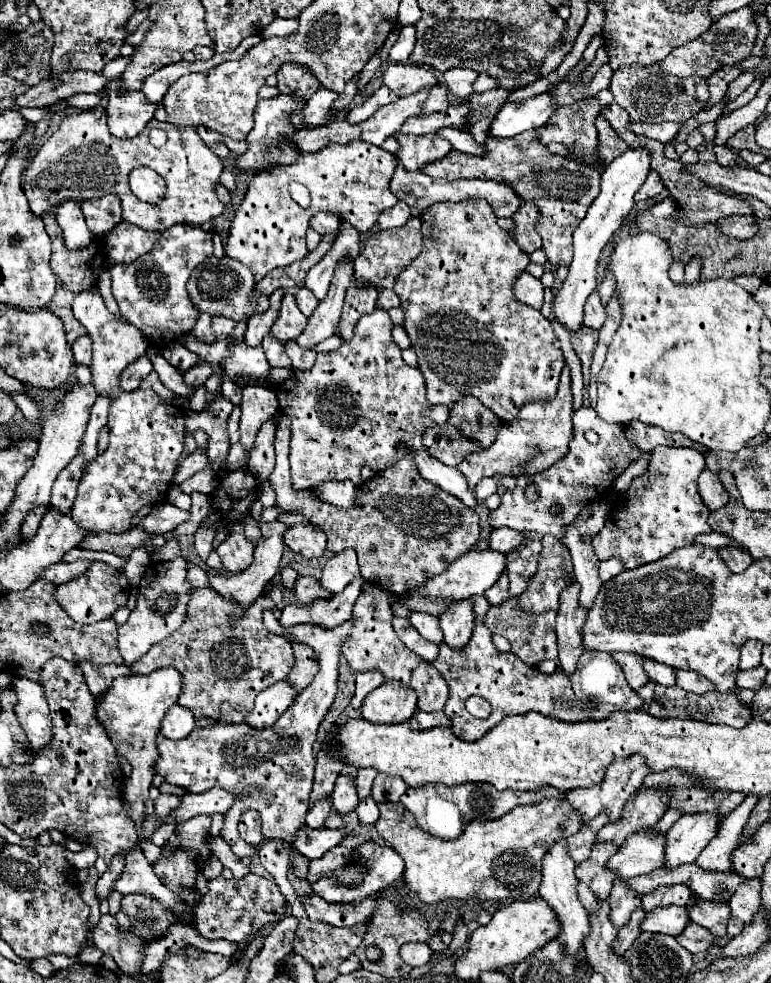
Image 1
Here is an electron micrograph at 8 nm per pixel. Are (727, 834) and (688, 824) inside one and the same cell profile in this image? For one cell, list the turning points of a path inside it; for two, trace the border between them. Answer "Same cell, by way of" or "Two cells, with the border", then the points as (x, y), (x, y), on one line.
Two cells, with the border (696, 862), (696, 859), (698, 859), (700, 853), (708, 846), (708, 843), (718, 834), (718, 829), (721, 820)

